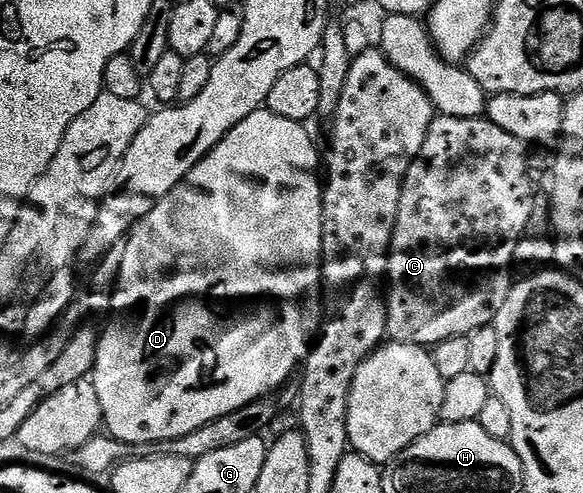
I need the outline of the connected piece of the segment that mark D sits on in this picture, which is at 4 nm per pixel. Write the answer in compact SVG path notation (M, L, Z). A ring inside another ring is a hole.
M262 110L253 112L247 118L243 118L243 122L239 122L239 126L235 126L229 131L218 144L203 157L197 165L189 171L183 183L175 190L171 190L171 194L167 194L155 206L155 210L151 210L151 214L147 214L144 220L133 227L132 232L127 237L127 254L123 254L123 266L117 275L117 287L113 290L113 307L111 315L108 317L109 325L106 326L105 332L100 333L97 342L97 361L93 367L92 381L95 386L95 391L99 394L99 406L103 406L103 421L104 427L107 429L108 435L114 440L120 440L123 444L157 444L160 440L174 440L175 438L183 438L183 434L191 434L191 430L199 430L203 426L207 426L207 422L215 422L215 418L223 418L223 414L231 414L235 410L239 410L243 406L247 406L251 402L255 402L259 398L269 396L277 389L285 387L294 379L295 373L304 365L305 360L309 357L309 349L313 347L320 331L321 321L323 319L323 281L321 279L321 255L323 254L323 202L321 194L323 191L322 181L313 171L318 171L319 160L317 164L317 148L313 145L313 140L309 137L309 132L304 123L300 120L292 120L291 118L279 118L279 114Z

